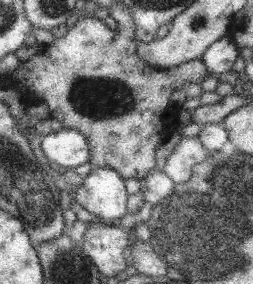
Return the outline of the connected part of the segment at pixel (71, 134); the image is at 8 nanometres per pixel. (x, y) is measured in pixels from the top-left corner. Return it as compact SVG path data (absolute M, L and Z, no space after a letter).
M61 128L40 137L40 148L49 162L73 169L91 159L86 138L80 132Z

